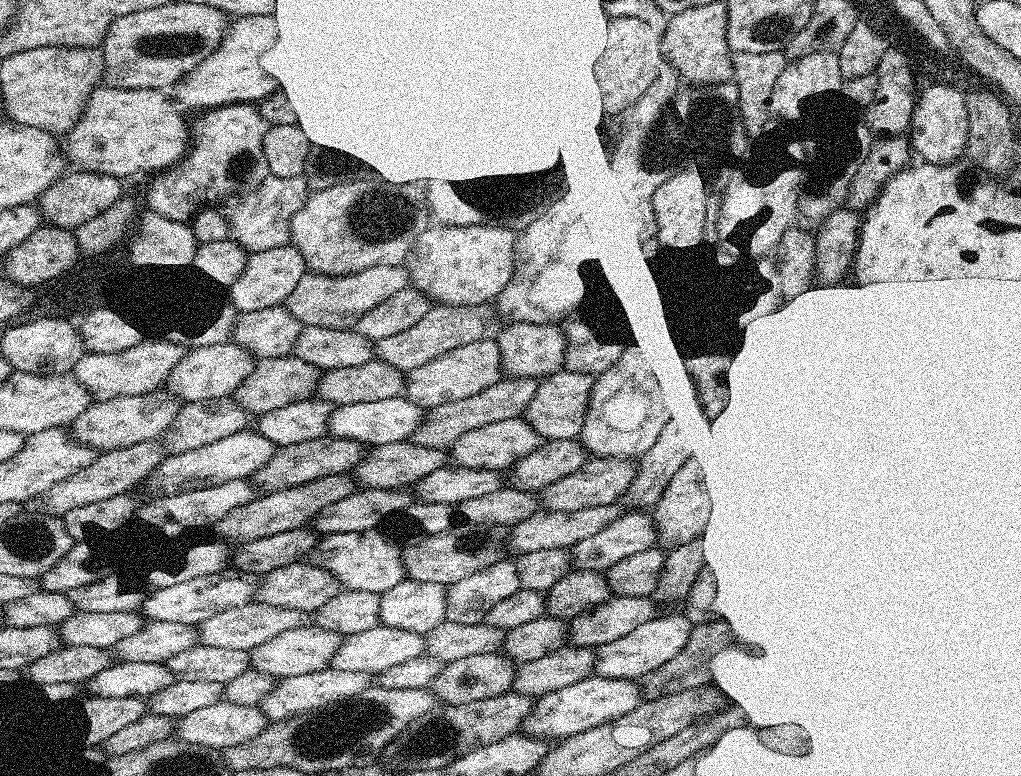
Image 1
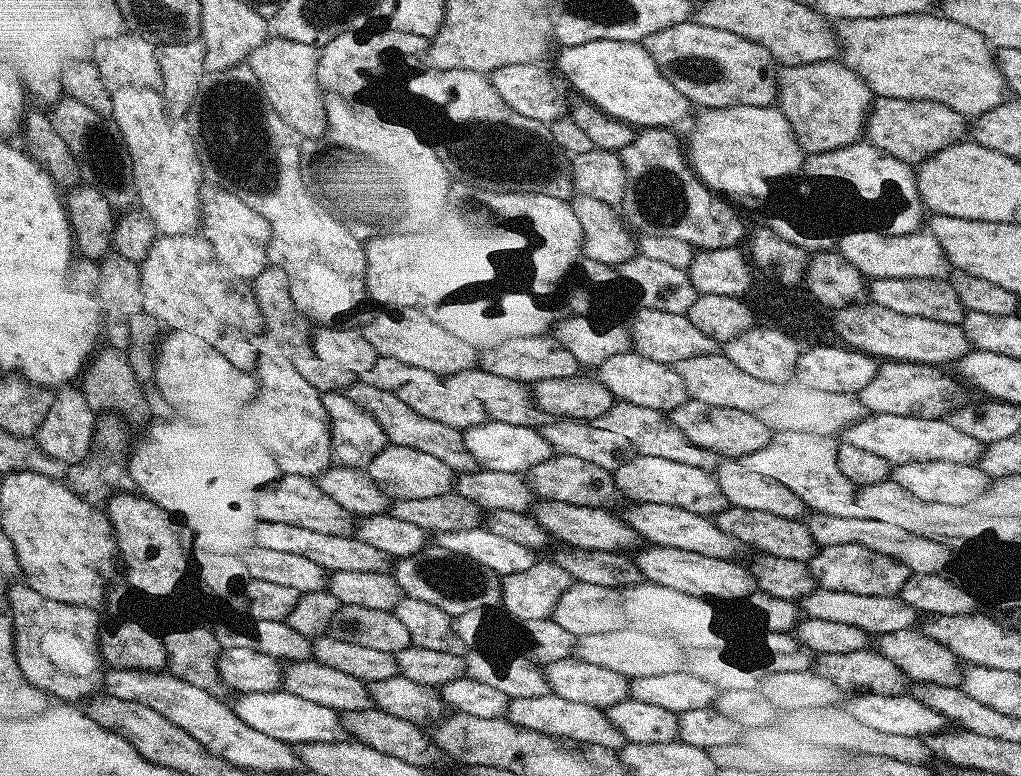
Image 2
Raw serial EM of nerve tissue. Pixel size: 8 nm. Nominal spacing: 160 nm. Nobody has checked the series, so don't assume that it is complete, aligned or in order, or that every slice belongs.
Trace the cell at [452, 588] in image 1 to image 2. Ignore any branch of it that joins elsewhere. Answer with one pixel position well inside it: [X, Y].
[430, 627]

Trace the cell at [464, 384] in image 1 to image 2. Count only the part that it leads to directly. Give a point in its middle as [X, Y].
[458, 405]

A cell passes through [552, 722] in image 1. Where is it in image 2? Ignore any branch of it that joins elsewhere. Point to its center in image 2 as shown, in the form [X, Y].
[288, 718]

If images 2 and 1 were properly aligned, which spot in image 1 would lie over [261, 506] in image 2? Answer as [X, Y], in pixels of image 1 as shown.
[685, 469]

